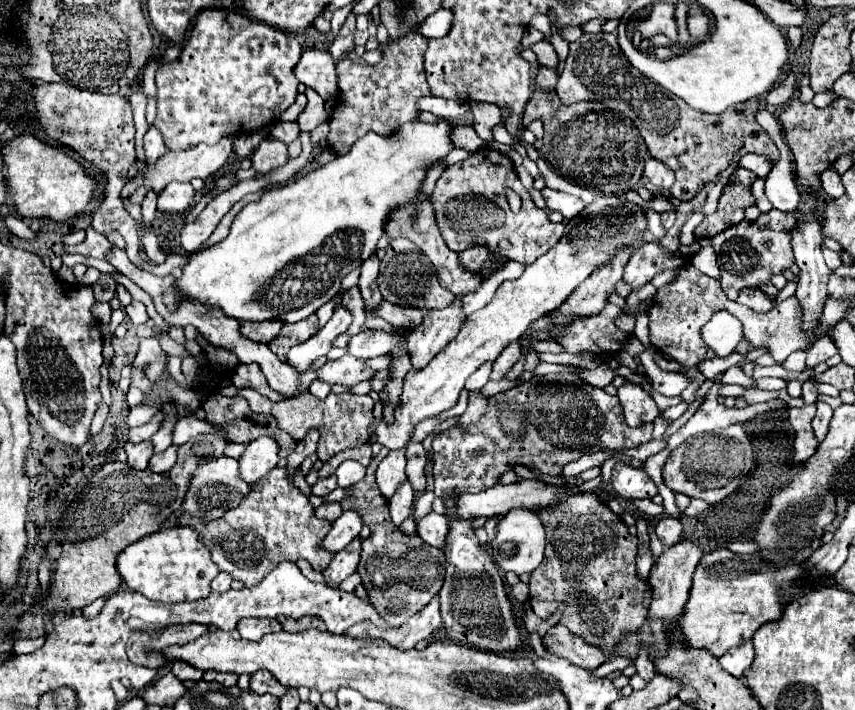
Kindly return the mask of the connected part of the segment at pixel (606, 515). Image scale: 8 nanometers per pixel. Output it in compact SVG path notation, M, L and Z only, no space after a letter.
M575 494L567 498L561 504L555 504L553 508L539 508L535 510L539 514L545 532L547 532L547 550L543 564L531 574L529 582L529 604L533 612L539 618L549 618L557 612L559 602L567 602L567 610L561 618L561 624L567 624L571 632L577 632L577 636L583 636L589 644L599 644L605 652L611 652L619 640L631 632L635 632L637 626L641 626L647 620L649 604L653 600L651 584L647 580L641 580L637 576L635 556L639 540L637 536L631 536L627 532L625 522L621 516L611 512L605 502L601 502L595 494Z

